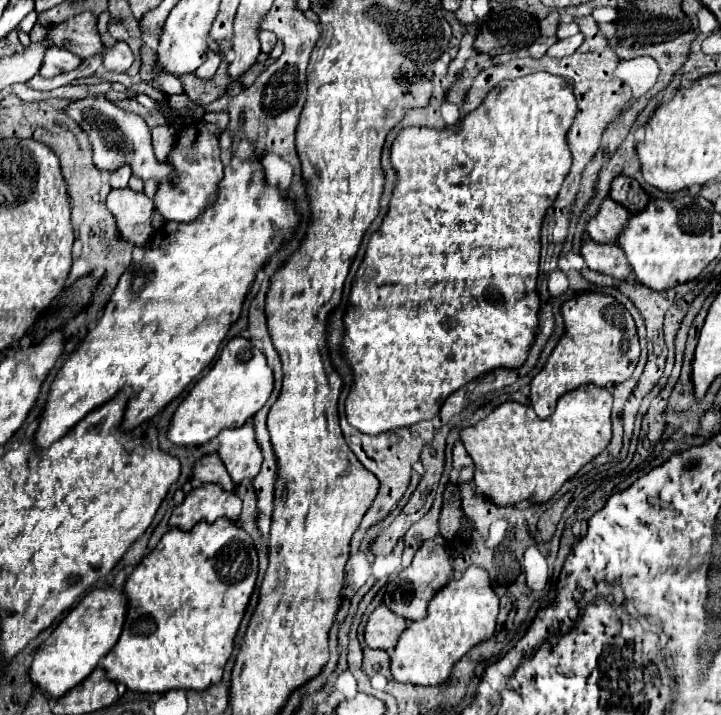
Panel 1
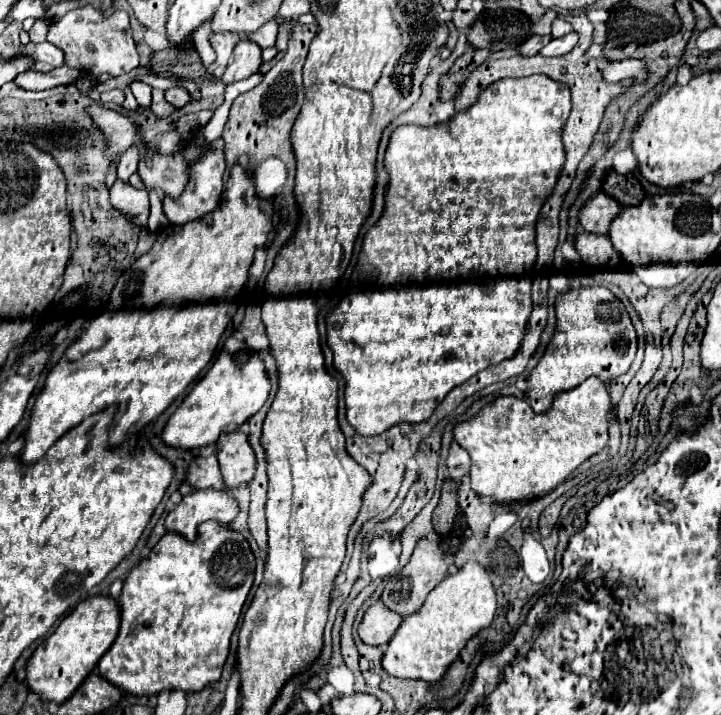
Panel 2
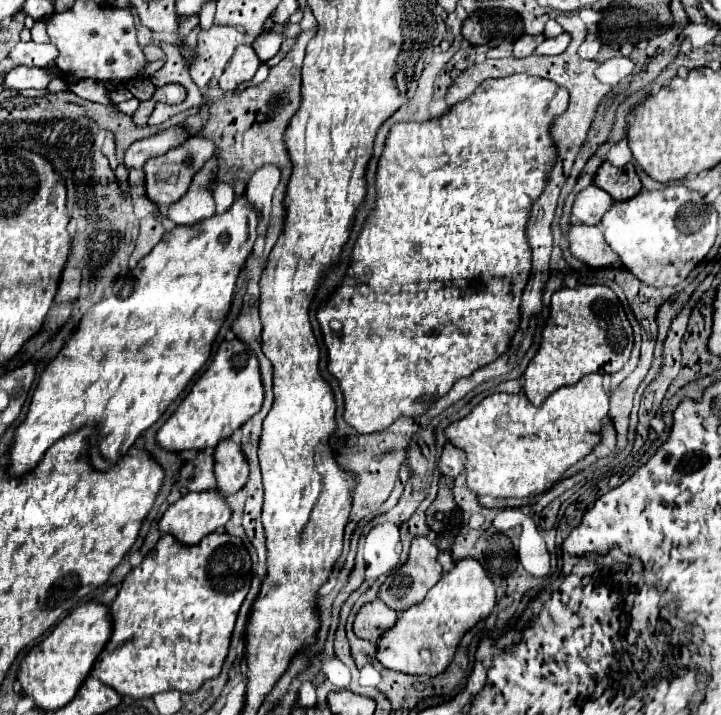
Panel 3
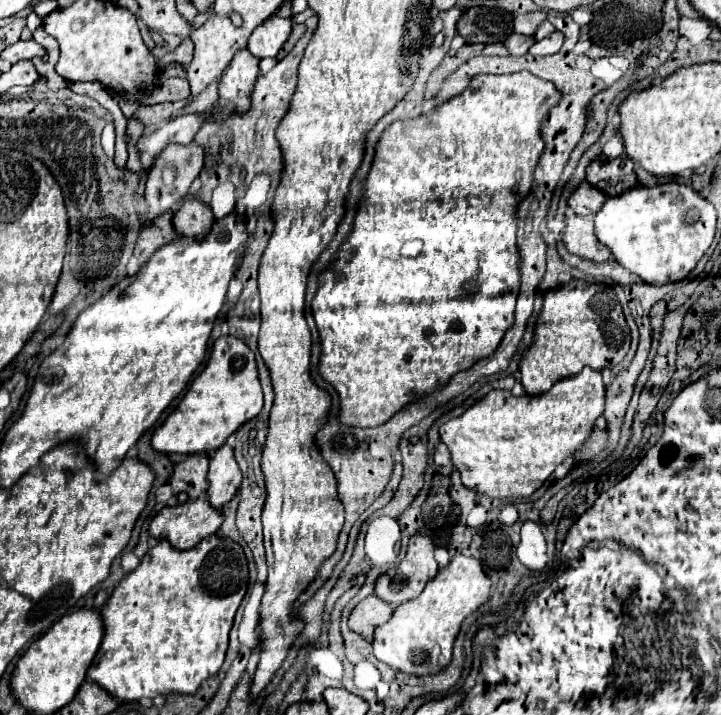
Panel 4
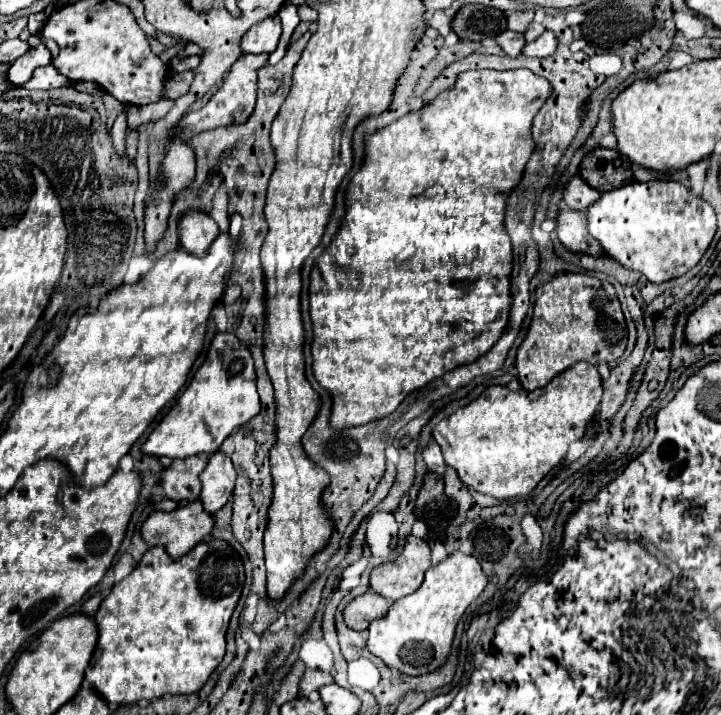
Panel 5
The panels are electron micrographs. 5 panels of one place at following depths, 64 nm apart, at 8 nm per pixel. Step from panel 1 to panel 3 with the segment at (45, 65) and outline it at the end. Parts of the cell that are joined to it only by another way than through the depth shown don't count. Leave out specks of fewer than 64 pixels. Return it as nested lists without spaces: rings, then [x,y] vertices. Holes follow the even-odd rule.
[[[18,42],[10,58],[14,64],[26,64],[26,66],[48,66],[56,60],[56,46],[54,44],[36,44],[36,42]]]

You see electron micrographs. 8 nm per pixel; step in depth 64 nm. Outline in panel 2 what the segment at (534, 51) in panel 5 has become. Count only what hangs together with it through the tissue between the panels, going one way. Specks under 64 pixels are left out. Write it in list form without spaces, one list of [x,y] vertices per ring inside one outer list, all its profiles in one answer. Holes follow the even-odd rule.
[[[574,32],[566,34],[566,36],[562,36],[562,38],[554,38],[554,40],[550,40],[550,42],[540,50],[540,54],[542,54],[542,56],[564,56],[564,54],[570,52],[570,48],[576,46],[576,40],[578,40],[578,38],[574,36]]]

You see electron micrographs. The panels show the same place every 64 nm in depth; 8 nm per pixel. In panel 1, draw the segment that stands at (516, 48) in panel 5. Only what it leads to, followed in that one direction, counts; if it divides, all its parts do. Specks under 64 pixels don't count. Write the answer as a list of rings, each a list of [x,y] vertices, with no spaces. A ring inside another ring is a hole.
[[[550,36],[550,38],[538,38],[538,40],[534,40],[530,46],[528,46],[528,52],[530,52],[530,56],[532,58],[540,58],[540,56],[544,56],[544,52],[556,42],[558,38],[556,36]]]

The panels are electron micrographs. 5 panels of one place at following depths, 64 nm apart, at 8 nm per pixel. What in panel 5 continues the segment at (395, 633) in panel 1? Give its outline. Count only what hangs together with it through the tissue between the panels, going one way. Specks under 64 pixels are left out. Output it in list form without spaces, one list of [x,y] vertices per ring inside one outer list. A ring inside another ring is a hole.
[[[366,592],[358,598],[354,598],[346,608],[344,608],[344,622],[352,630],[366,630],[368,624],[376,618],[382,616],[390,608],[390,600],[376,592]]]

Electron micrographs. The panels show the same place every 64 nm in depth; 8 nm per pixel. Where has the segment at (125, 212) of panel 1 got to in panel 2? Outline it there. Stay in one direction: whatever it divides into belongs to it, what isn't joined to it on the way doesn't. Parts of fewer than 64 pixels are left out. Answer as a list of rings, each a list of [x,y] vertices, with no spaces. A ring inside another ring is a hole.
[[[116,180],[112,190],[110,190],[110,198],[112,198],[112,206],[126,212],[134,224],[146,228],[148,224],[148,192],[146,190],[136,190],[132,188],[128,182],[124,180]]]

